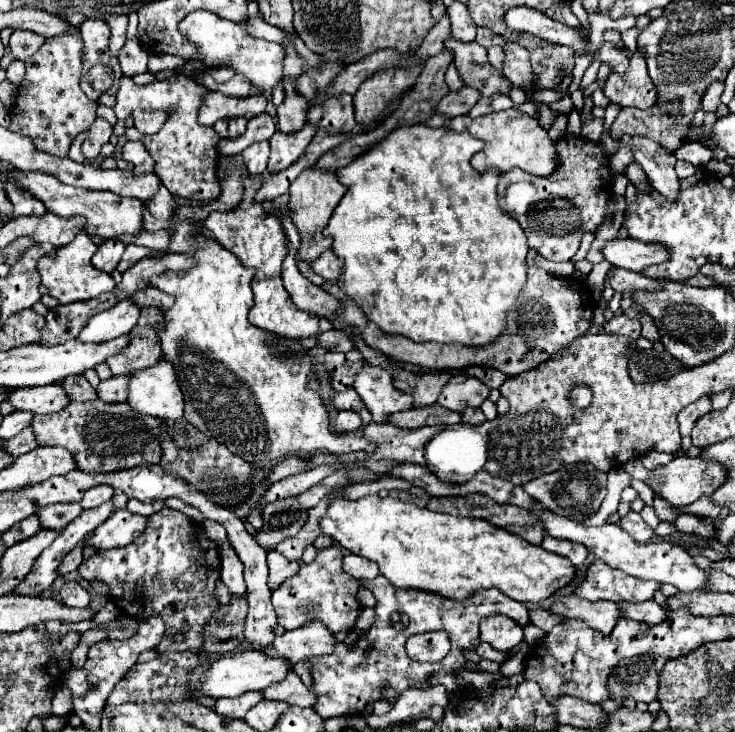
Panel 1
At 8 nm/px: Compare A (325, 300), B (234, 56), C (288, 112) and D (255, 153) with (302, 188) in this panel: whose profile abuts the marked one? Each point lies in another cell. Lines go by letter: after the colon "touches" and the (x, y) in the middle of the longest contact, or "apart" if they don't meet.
A: touches (296, 254)
B: apart
C: apart
D: apart

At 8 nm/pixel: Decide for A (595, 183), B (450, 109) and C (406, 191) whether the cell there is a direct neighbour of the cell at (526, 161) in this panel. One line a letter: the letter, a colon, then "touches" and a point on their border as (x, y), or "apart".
A: touches (536, 174)
B: touches (459, 115)
C: touches (476, 152)

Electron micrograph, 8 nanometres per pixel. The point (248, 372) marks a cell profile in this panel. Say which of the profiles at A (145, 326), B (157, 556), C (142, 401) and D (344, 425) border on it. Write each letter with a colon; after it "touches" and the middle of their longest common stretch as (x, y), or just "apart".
A: touches (157, 334)
B: apart
C: touches (177, 384)
D: touches (339, 433)

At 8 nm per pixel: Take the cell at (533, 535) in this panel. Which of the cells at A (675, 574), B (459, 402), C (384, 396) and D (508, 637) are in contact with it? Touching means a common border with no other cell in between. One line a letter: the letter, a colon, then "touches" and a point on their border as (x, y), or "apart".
A: touches (537, 520)
B: apart
C: apart
D: apart

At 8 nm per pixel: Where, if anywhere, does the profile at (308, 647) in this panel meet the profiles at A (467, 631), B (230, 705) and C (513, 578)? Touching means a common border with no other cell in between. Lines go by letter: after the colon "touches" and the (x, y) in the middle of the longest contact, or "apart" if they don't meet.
A: touches (323, 654)
B: apart
C: apart

